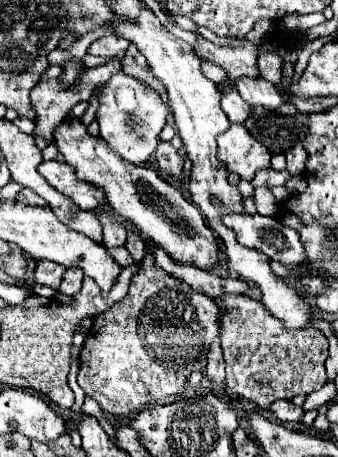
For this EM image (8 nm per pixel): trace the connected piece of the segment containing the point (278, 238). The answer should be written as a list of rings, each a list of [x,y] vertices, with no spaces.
[[[226,213],[226,215],[222,215],[222,223],[226,223],[226,227],[230,227],[236,233],[236,239],[238,239],[240,245],[246,245],[250,249],[262,251],[268,259],[280,261],[282,265],[286,265],[286,267],[290,267],[294,271],[300,265],[304,265],[304,261],[306,261],[304,247],[300,243],[298,233],[294,229],[282,225],[274,217],[264,217],[260,213],[256,213],[256,215],[248,215],[248,213]]]

